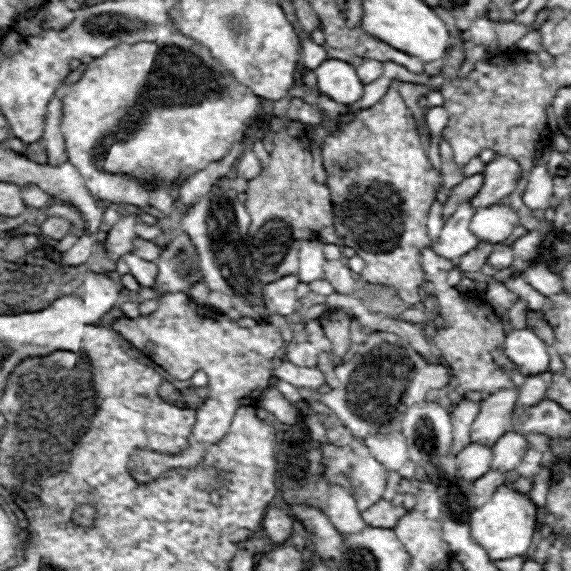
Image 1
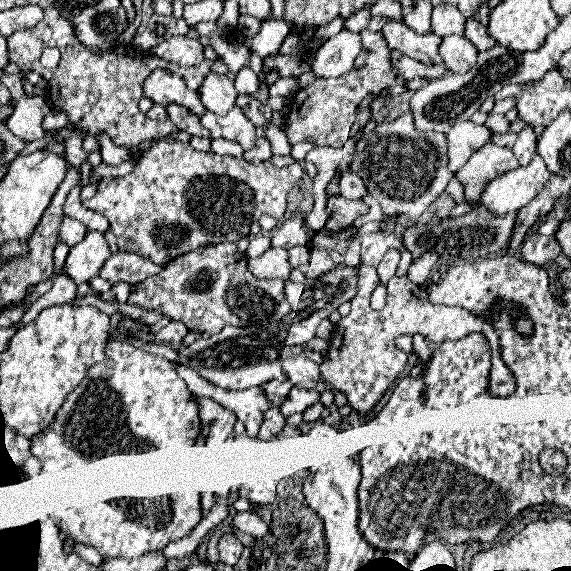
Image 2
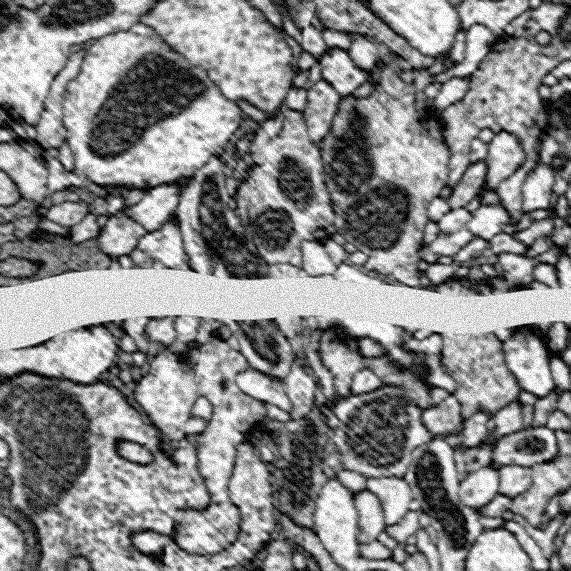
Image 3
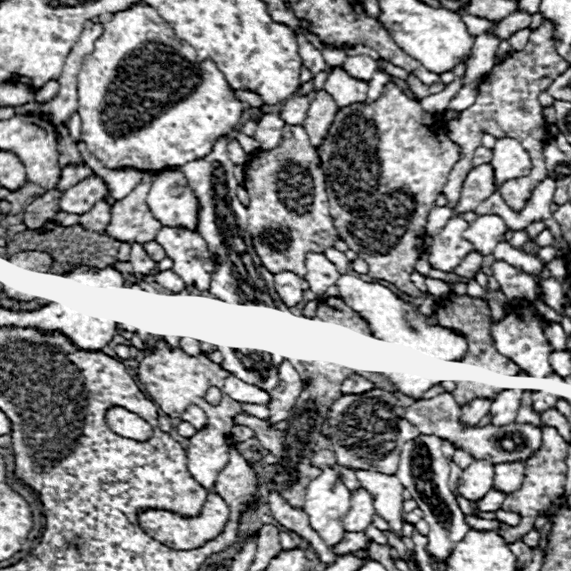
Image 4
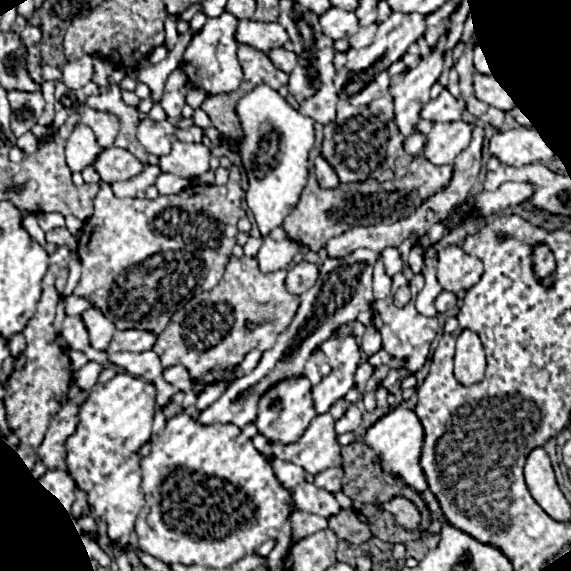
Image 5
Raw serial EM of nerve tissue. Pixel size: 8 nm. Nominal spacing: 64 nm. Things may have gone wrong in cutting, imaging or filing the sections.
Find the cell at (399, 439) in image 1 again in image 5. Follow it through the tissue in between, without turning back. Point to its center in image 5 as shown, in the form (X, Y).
(412, 92)

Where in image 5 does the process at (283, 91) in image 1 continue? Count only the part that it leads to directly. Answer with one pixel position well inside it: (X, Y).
(114, 422)

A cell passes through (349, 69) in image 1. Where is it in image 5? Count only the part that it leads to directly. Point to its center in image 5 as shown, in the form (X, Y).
(100, 329)

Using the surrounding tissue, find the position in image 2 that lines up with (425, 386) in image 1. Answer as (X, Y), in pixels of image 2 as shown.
(393, 117)

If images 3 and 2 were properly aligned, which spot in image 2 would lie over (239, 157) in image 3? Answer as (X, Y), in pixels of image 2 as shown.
(157, 337)

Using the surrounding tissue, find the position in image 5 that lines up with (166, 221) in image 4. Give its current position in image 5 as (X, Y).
(306, 416)

